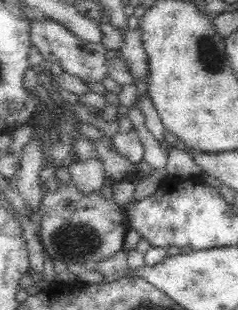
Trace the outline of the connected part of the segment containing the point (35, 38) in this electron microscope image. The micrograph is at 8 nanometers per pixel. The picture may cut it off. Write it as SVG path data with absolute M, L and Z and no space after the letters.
M44 17L33 19L30 22L31 45L35 46L42 54L43 59L51 62L59 61L64 72L79 76L85 84L101 82L108 75L105 65L105 53L108 50L101 42L93 43L79 39L60 23Z

